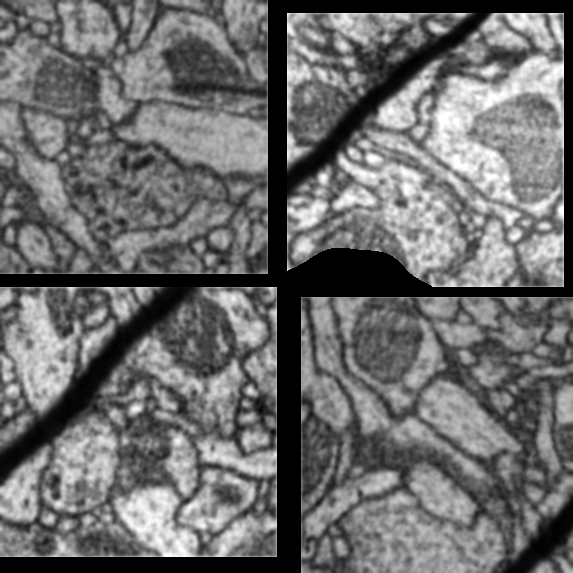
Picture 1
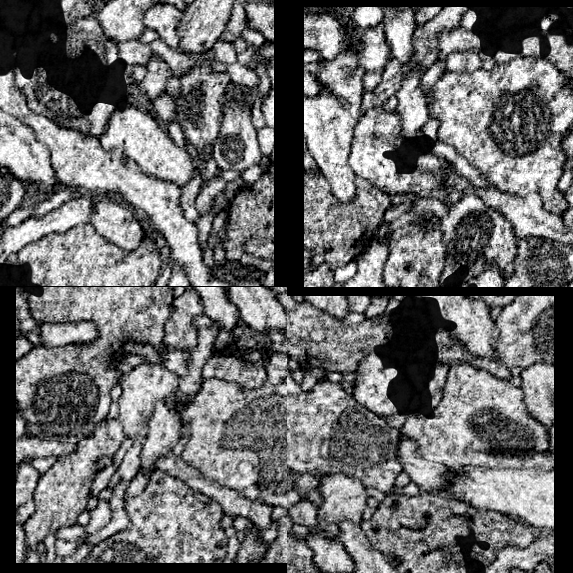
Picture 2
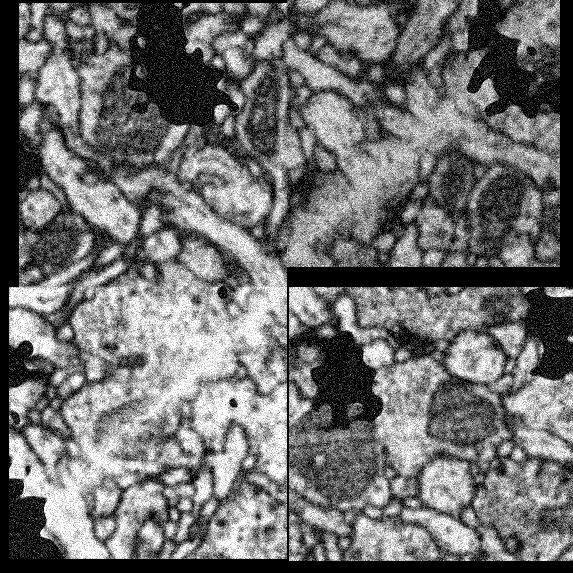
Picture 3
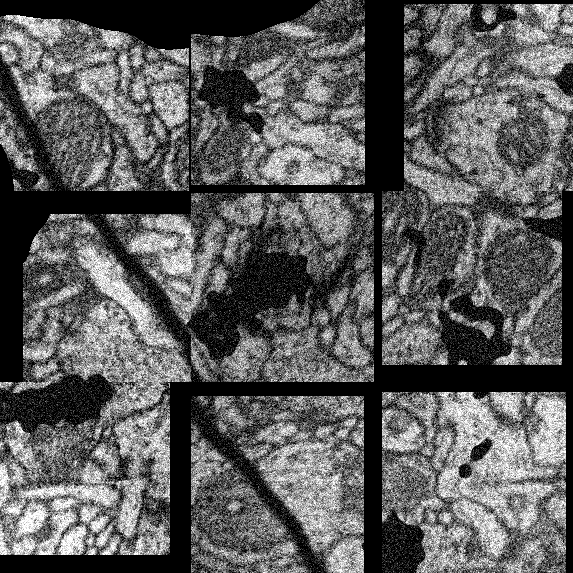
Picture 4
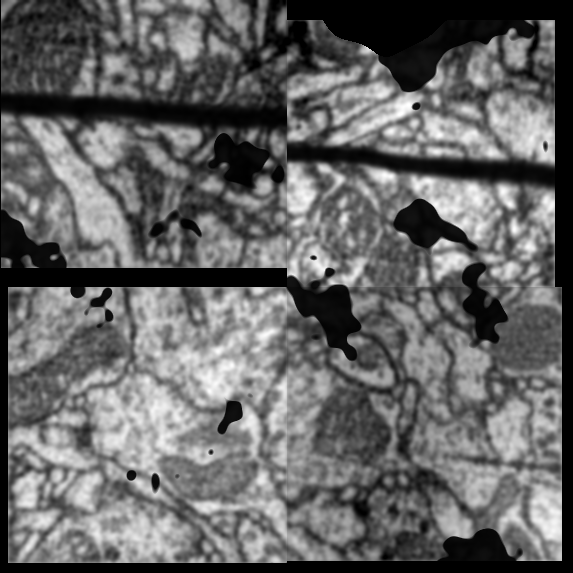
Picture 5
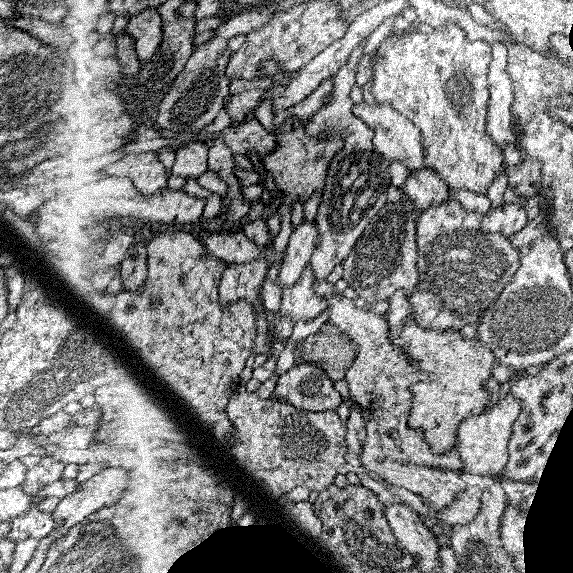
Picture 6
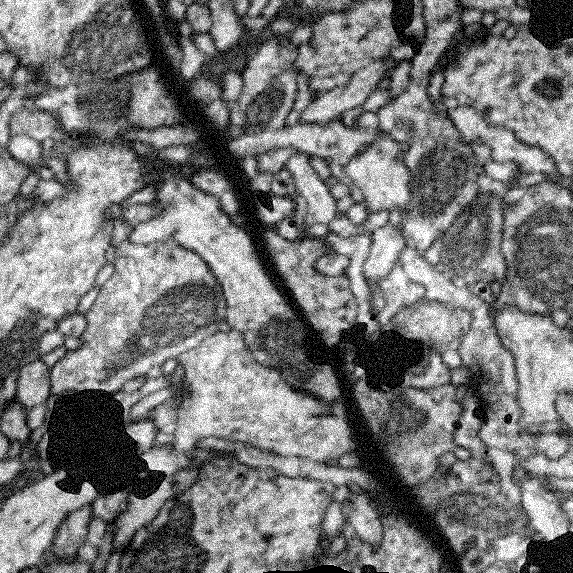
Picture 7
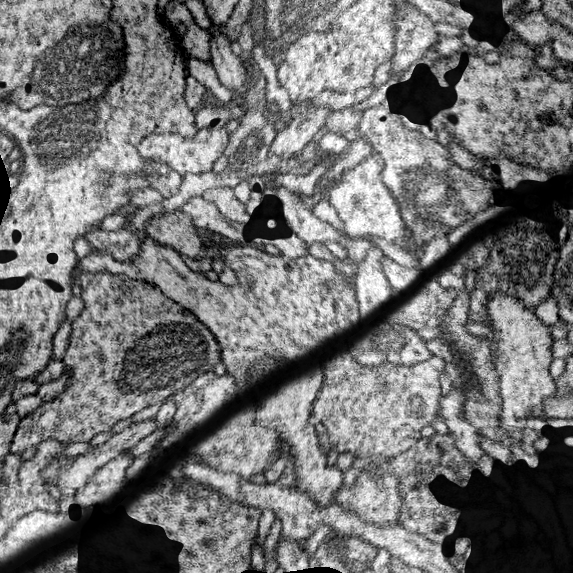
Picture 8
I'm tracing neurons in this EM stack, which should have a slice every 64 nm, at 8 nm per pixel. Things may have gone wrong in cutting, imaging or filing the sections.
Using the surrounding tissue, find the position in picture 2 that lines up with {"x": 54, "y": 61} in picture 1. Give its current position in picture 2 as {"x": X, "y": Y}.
{"x": 350, "y": 417}

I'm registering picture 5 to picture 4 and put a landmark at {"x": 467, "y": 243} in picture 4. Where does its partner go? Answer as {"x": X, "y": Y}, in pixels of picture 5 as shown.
{"x": 424, "y": 270}

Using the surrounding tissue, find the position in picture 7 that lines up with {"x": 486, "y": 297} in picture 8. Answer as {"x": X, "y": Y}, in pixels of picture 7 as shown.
{"x": 504, "y": 315}

